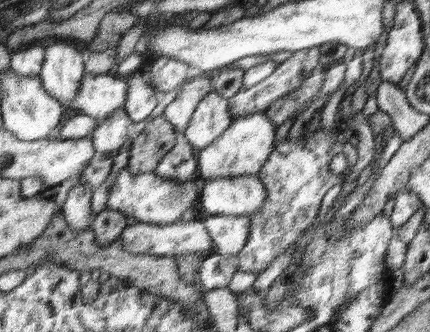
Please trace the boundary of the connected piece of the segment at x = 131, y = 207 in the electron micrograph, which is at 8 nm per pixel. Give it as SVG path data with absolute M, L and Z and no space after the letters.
M127 165L117 174L116 180L110 187L108 209L120 211L127 217L135 217L139 223L160 223L161 225L173 225L181 219L181 215L183 215L189 207L193 207L193 205L195 205L195 201L197 201L197 197L199 197L199 191L197 191L197 187L195 187L196 177L199 176L193 175L190 177L188 182L178 184L175 180L162 178L153 172L138 173L137 175L133 175L128 170Z

